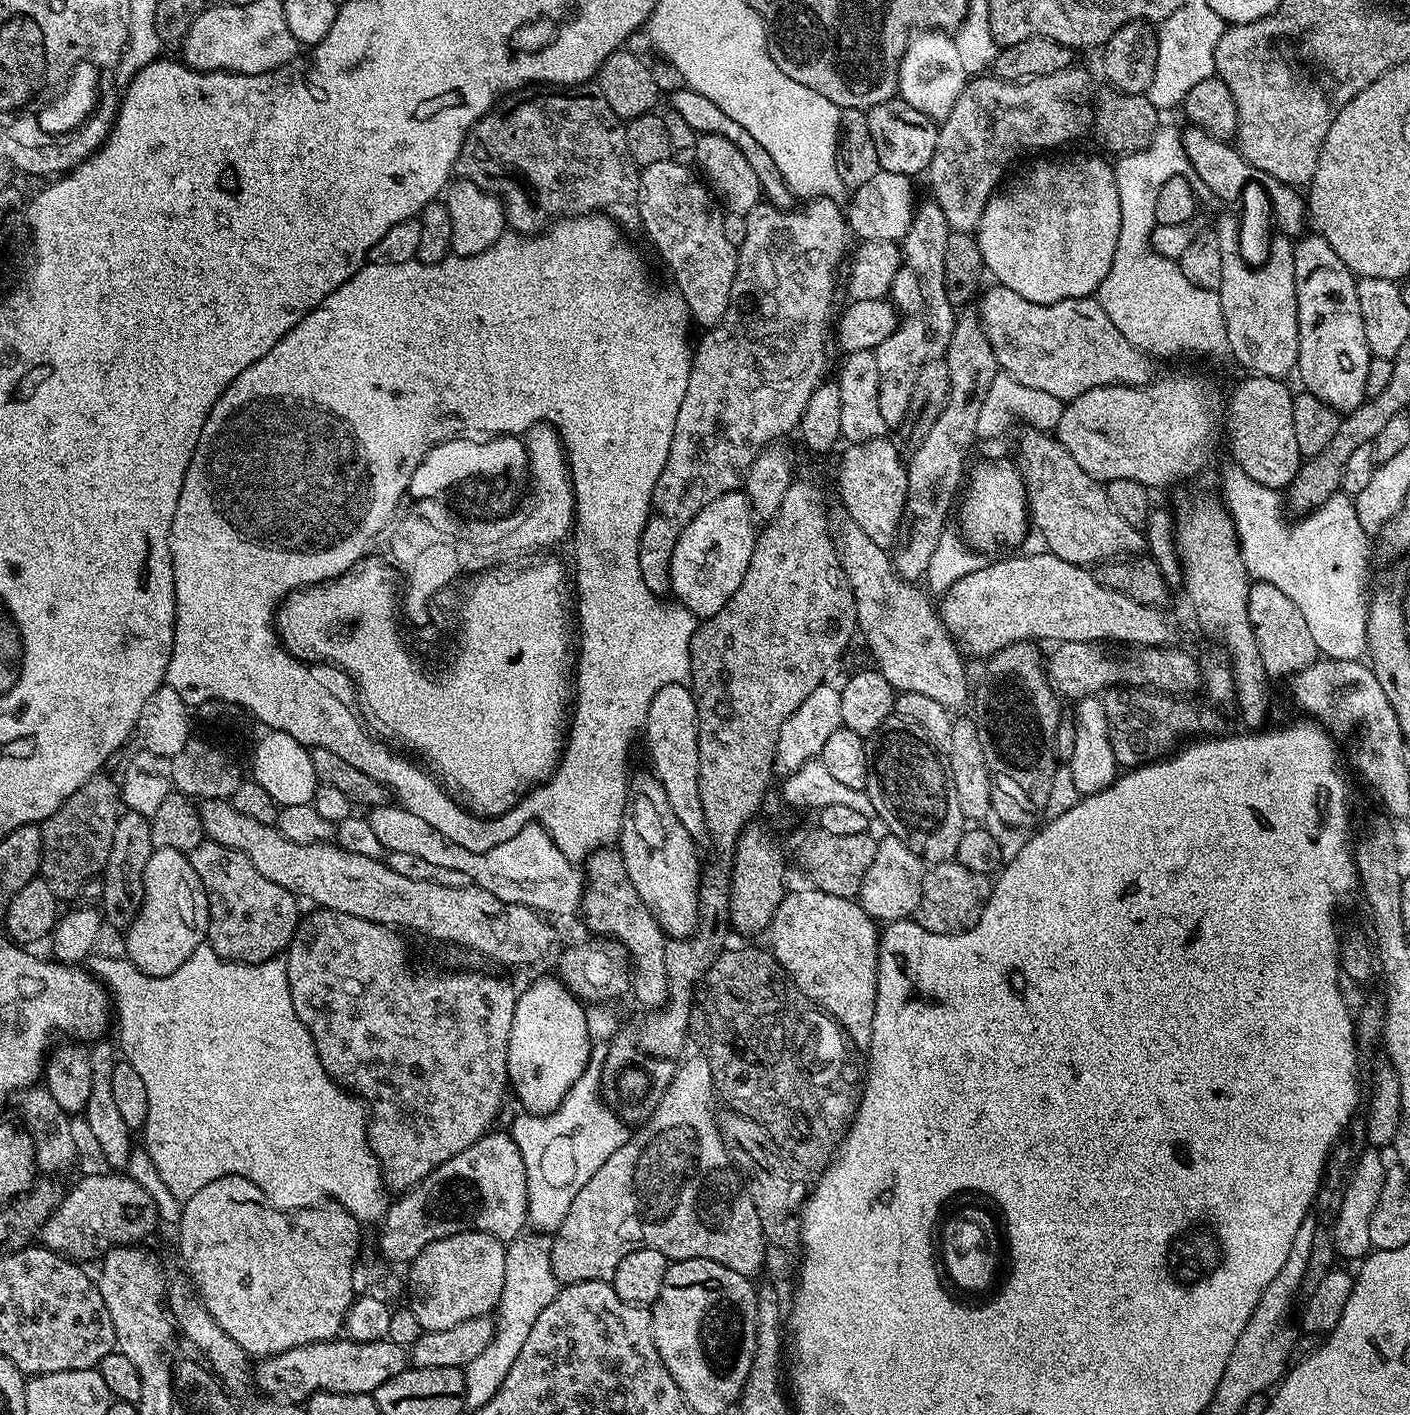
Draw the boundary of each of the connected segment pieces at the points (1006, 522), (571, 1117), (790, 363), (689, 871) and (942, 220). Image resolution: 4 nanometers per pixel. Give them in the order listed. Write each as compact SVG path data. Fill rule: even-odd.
M1000 460L997 464L980 464L973 472L971 469L958 504L958 512L959 508L959 535L974 550L1000 548L1003 544L1020 544L1028 528L1030 532L1030 509L1024 489L1024 477L1013 461L1011 464L1008 460Z
M589 1066L570 1086L566 1098L553 1112L547 1114L520 1114L520 1117L510 1127L510 1135L518 1150L522 1154L522 1162L526 1166L526 1186L528 1187L528 1224L533 1229L544 1234L555 1233L558 1226L562 1226L562 1218L566 1218L570 1210L570 1202L574 1202L574 1194L594 1178L598 1166L628 1141L630 1128L621 1120L607 1104L602 1102L600 1094L600 1079L602 1070L599 1066Z
M812 198L807 201L804 212L775 208L767 202L759 202L744 216L746 222L746 238L738 246L736 257L736 277L730 290L730 302L726 306L726 314L717 324L711 325L708 332L700 341L695 341L692 353L692 365L690 366L690 378L686 382L686 398L682 398L682 406L678 406L678 422L674 422L674 438L670 442L670 454L666 458L666 466L662 466L662 474L658 474L658 482L654 486L652 495L652 508L646 518L646 526L642 530L642 538L638 546L638 570L642 570L642 582L651 589L668 584L668 571L670 570L670 558L674 554L674 546L682 534L684 527L696 517L698 510L714 498L722 498L722 494L737 491L743 485L748 468L758 458L762 449L767 448L783 432L788 432L797 427L806 410L806 402L810 402L810 394L822 383L824 372L824 322L828 316L828 310L832 302L832 282L836 278L835 268L839 266L840 259L844 256L844 247L850 241L850 229L846 223L845 213L841 205L835 200L827 198Z
M654 774L640 776L631 781L628 807L624 810L624 825L620 828L618 847L622 862L626 862L626 874L638 890L638 898L654 914L660 928L668 938L687 938L697 931L698 890L702 859L696 853L697 841L686 834L686 826L678 822L662 782Z
M927 202L915 209L908 232L902 241L902 263L898 274L894 274L894 282L890 291L891 303L895 304L898 323L894 334L886 338L875 348L878 362L878 411L882 413L882 422L886 422L889 430L899 429L906 418L906 410L910 410L910 394L914 394L914 378L917 370L925 360L939 360L947 353L950 346L950 334L954 334L954 326L958 315L957 309L950 302L944 285L944 259L946 258L946 238L950 231L946 218L940 207L934 202Z

